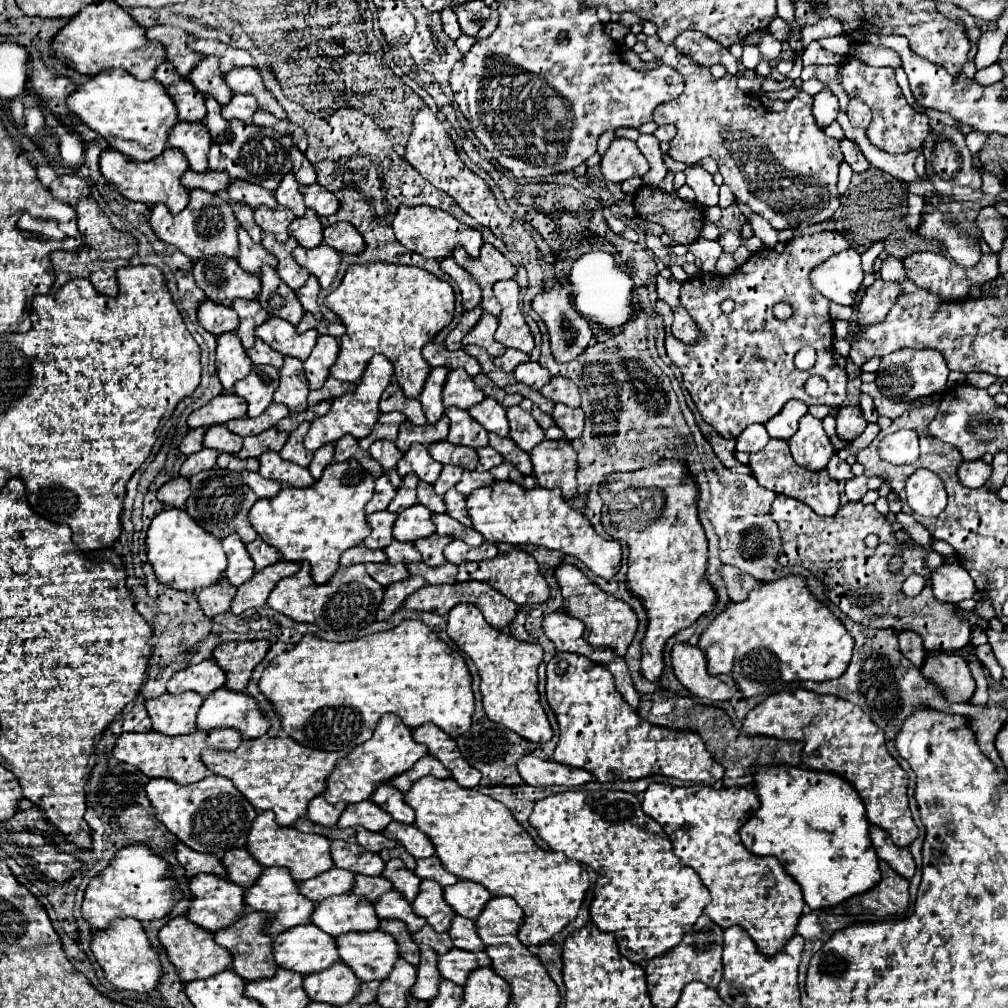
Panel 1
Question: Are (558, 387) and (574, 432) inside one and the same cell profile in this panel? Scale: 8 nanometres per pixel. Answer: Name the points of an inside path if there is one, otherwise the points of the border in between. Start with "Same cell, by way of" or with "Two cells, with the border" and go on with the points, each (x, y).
Two cells, with the border (555, 403), (562, 403), (566, 406), (569, 406), (570, 408), (581, 407)

